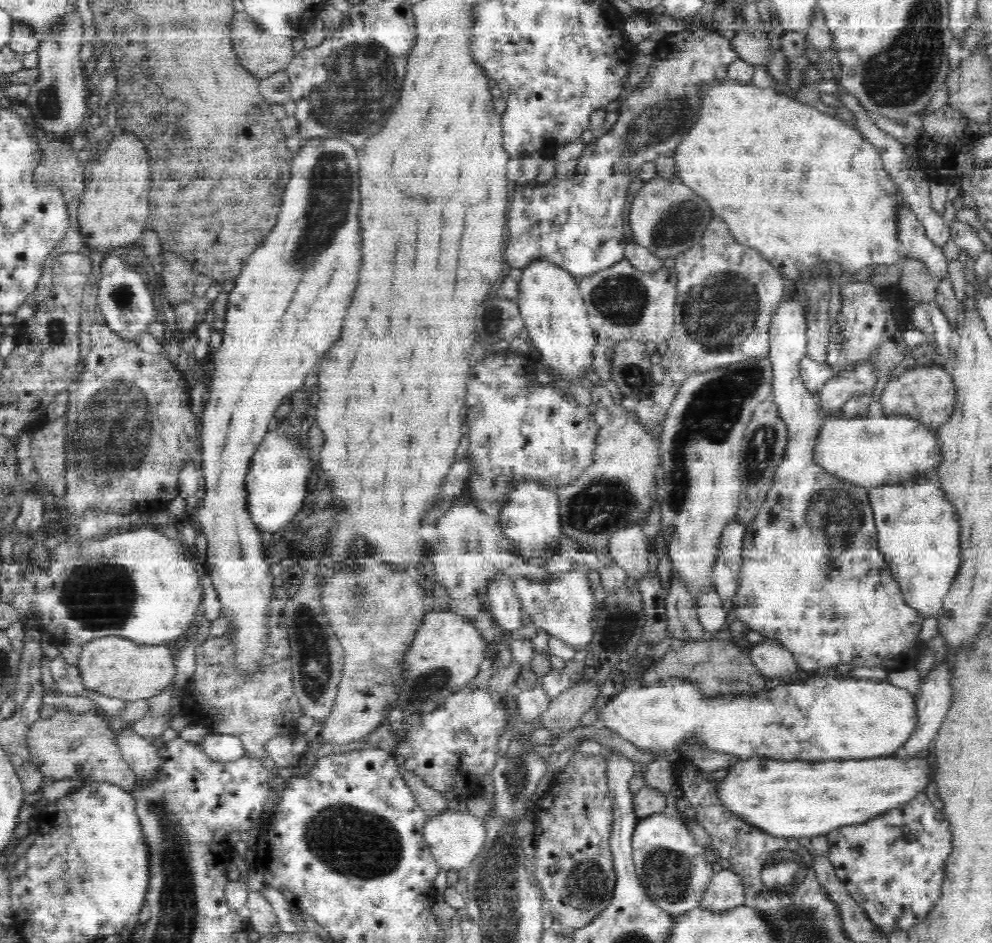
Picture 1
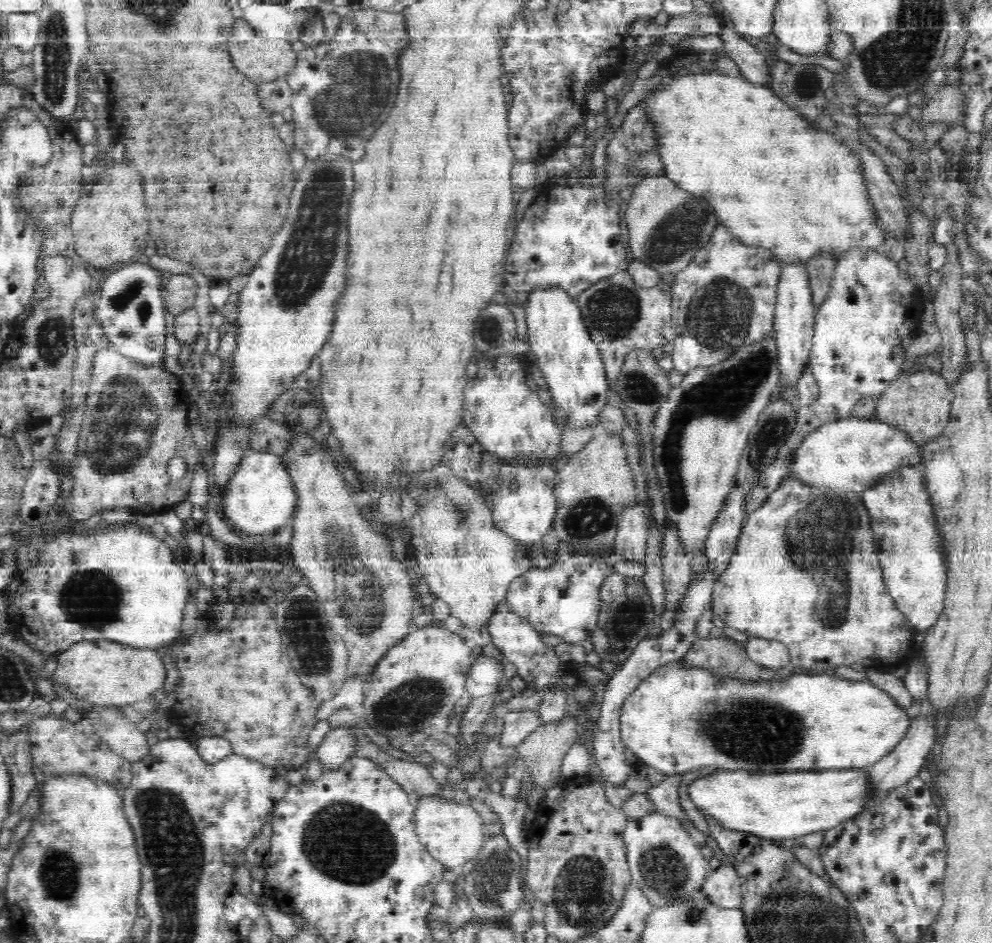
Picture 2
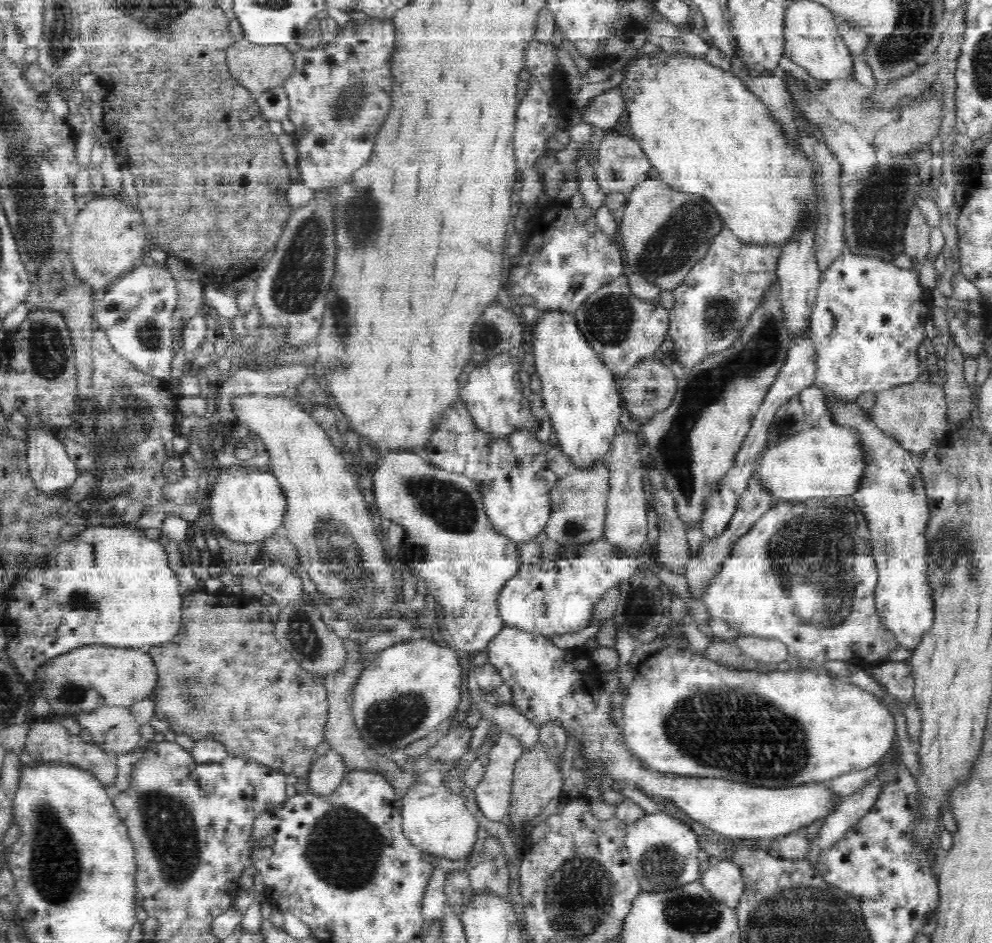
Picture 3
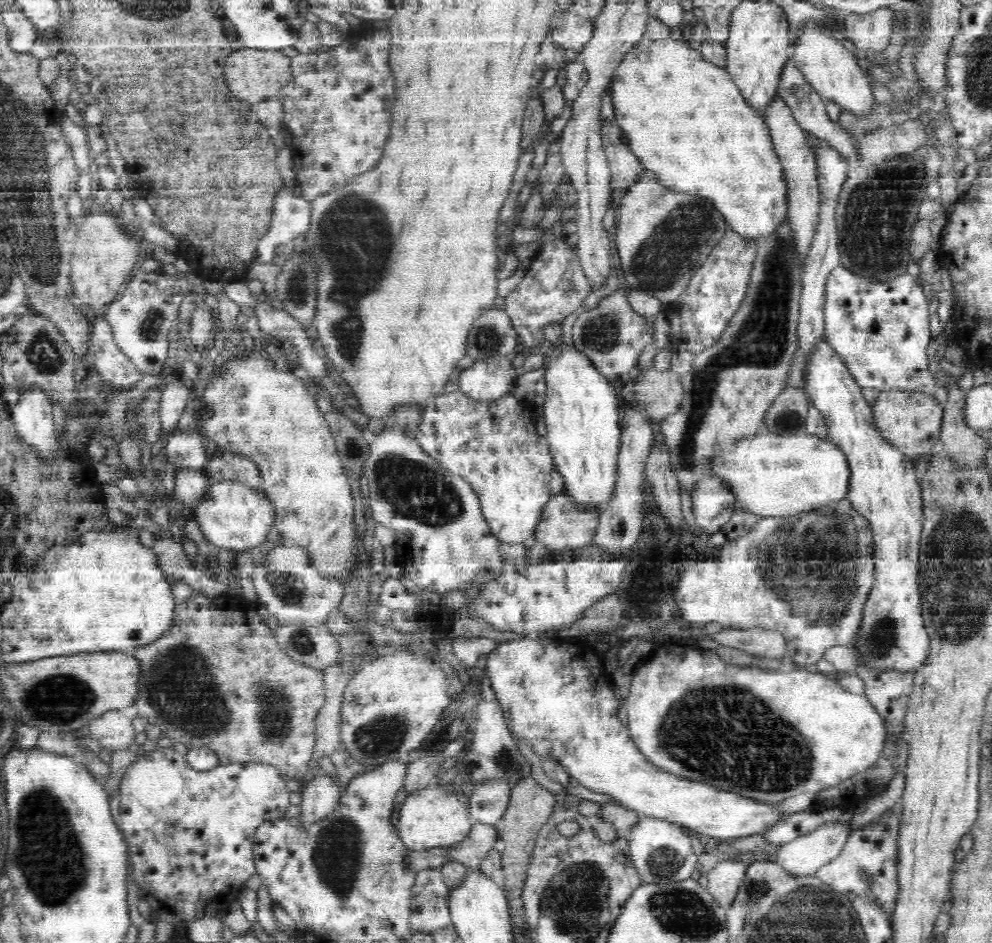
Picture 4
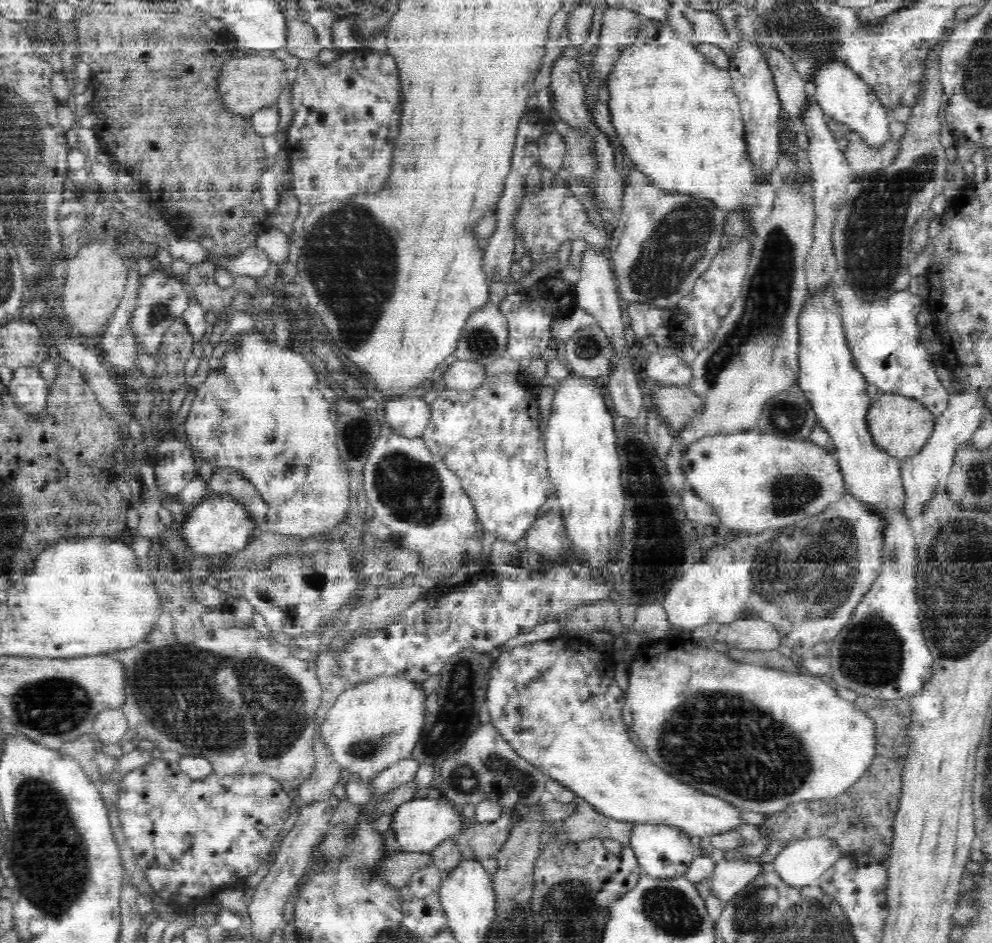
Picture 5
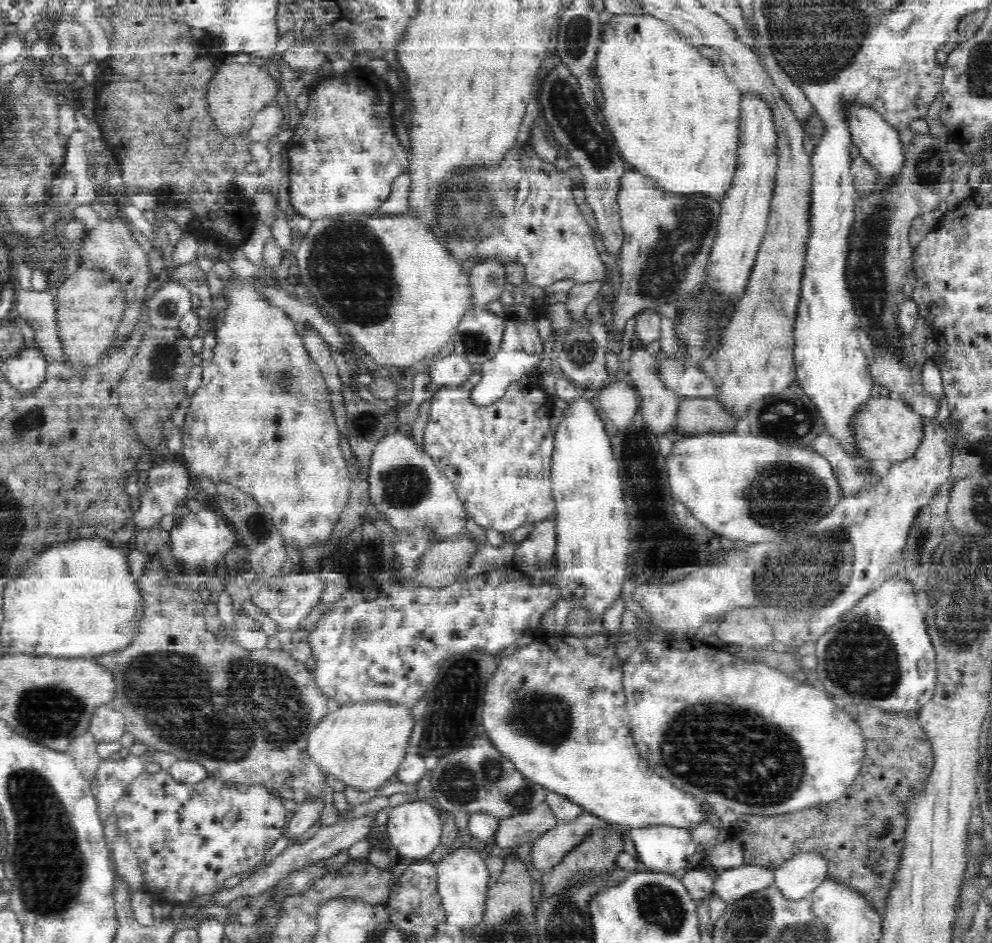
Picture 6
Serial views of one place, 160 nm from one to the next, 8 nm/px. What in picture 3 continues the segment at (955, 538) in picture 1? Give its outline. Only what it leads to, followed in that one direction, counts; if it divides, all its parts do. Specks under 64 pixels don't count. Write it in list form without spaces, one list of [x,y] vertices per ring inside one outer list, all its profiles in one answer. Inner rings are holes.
[[[854,403],[832,418],[838,424],[850,424],[864,436],[872,463],[865,472],[864,482],[853,494],[858,509],[864,514],[872,536],[872,554],[879,580],[877,607],[896,632],[901,646],[914,650],[935,619],[933,582],[930,581],[929,542],[927,538],[930,506],[924,492],[918,457],[899,442],[883,433]]]

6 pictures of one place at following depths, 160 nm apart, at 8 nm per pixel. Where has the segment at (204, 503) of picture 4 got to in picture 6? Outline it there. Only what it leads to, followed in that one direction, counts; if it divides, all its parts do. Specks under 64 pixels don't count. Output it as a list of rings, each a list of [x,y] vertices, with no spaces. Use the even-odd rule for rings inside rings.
[[[204,508],[201,512],[190,512],[182,518],[177,520],[175,527],[170,531],[170,537],[172,538],[172,553],[174,557],[180,560],[186,566],[186,569],[191,574],[189,567],[213,565],[219,559],[223,558],[232,548],[240,546],[240,534],[238,534],[237,526],[234,522],[230,521],[230,517],[226,517],[226,514],[222,513],[218,508]]]

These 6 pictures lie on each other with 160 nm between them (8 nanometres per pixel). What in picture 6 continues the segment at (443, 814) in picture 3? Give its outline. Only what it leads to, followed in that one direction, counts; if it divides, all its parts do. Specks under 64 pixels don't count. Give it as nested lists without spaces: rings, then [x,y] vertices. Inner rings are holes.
[[[408,802],[387,809],[387,843],[397,847],[399,854],[407,859],[418,860],[431,854],[441,843],[442,829],[445,826],[445,812],[434,802]]]

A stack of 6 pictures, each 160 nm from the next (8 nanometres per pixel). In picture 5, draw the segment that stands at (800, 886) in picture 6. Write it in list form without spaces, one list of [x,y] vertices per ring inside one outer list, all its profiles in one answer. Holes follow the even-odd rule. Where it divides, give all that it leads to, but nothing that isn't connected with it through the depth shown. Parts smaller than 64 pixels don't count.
[[[808,836],[784,846],[772,860],[772,868],[780,873],[788,884],[815,884],[818,879],[842,856],[840,845],[831,836]]]

